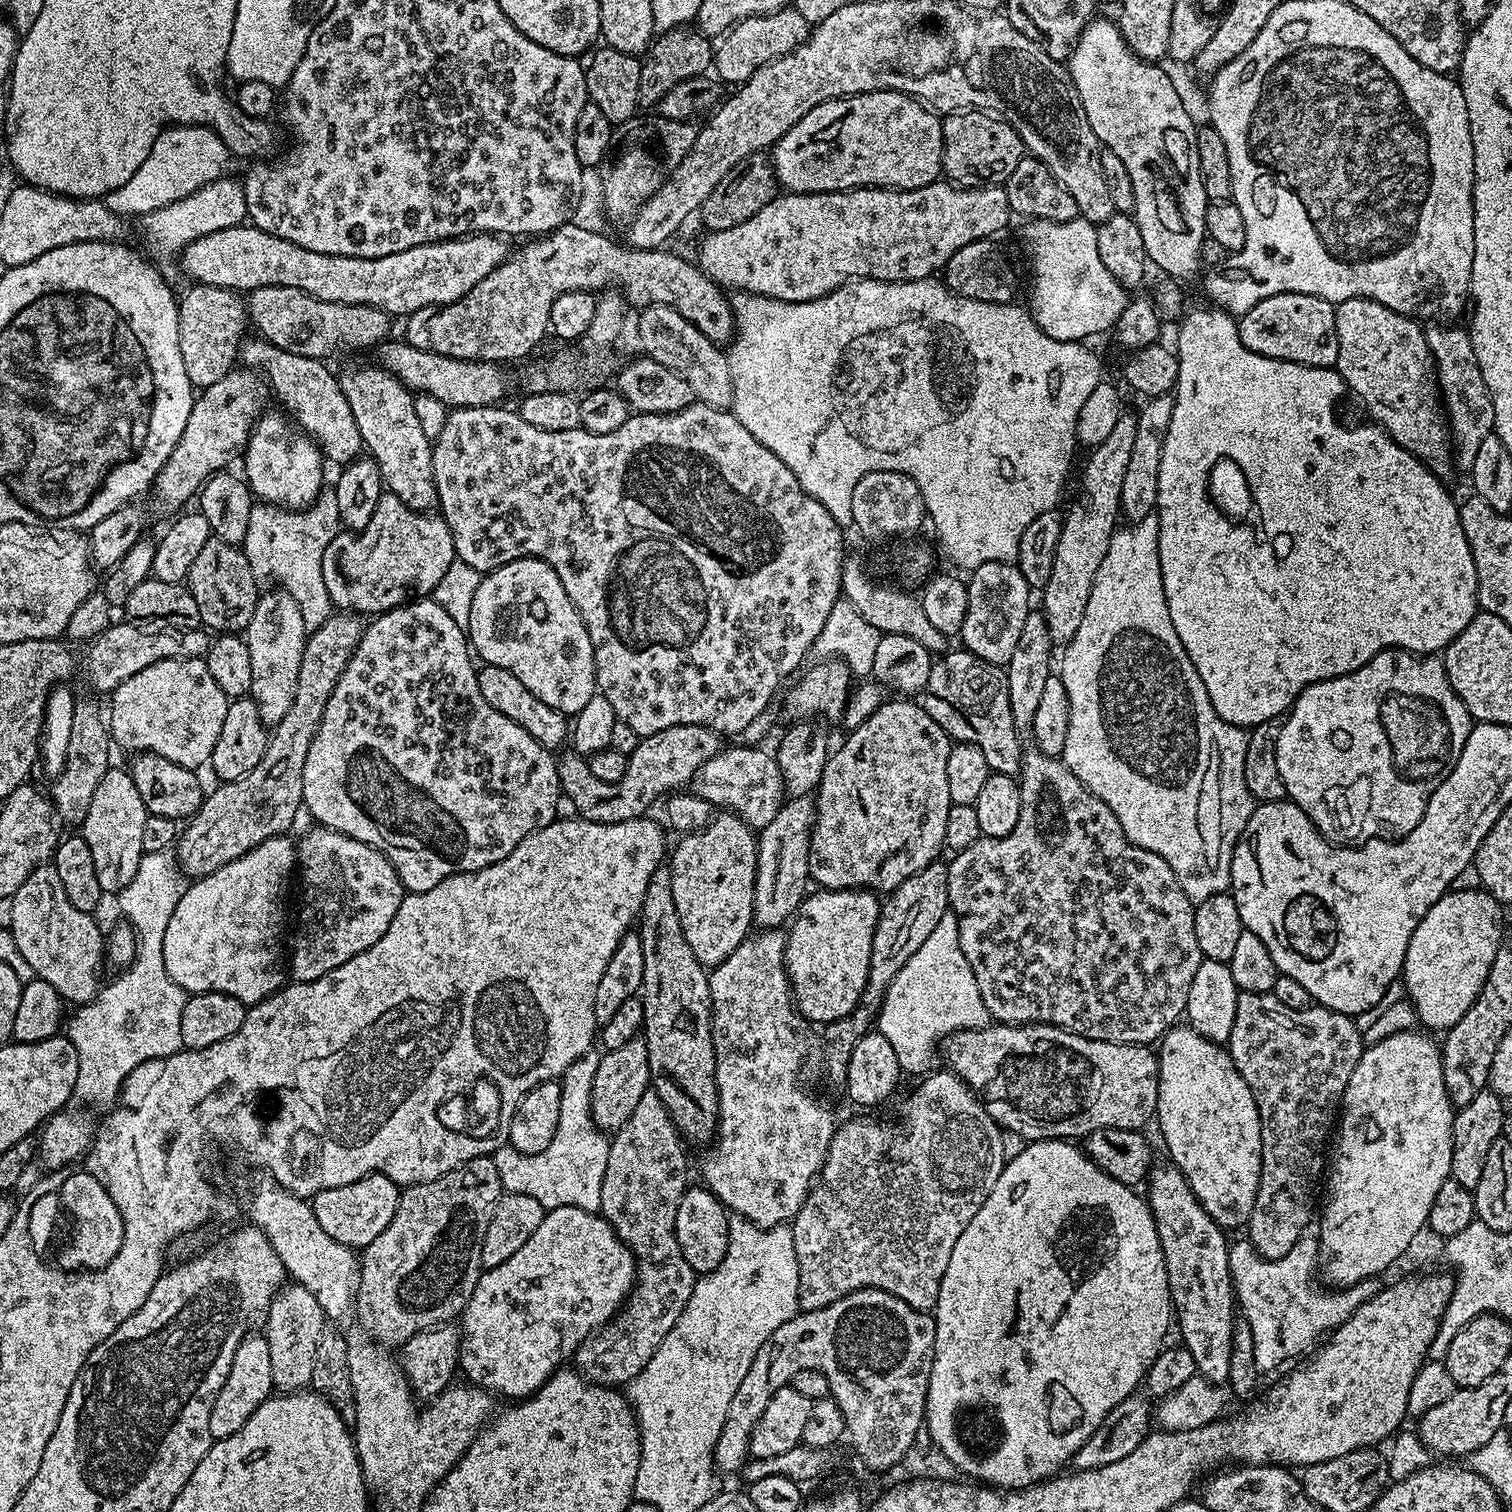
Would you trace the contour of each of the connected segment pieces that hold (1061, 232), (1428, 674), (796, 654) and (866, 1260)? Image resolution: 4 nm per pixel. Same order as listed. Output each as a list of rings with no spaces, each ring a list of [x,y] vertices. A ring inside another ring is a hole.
[[[1083,218],[1070,222],[1050,222],[1029,219],[1024,228],[1024,252],[1032,259],[1032,304],[1030,311],[1036,324],[1050,338],[1055,340],[1087,341],[1087,336],[1115,329],[1122,310],[1130,299],[1129,289],[1123,288],[1106,270],[1096,249],[1096,225]]]
[[[1383,648],[1378,655],[1370,658],[1370,662],[1366,662],[1358,670],[1317,684],[1308,684],[1300,691],[1290,711],[1283,717],[1280,733],[1276,736],[1278,774],[1282,774],[1282,782],[1288,791],[1287,799],[1311,818],[1313,826],[1327,840],[1360,842],[1365,838],[1399,838],[1407,836],[1414,830],[1414,826],[1418,826],[1418,822],[1422,822],[1428,799],[1434,794],[1434,790],[1438,790],[1438,786],[1442,786],[1442,782],[1446,782],[1446,778],[1454,770],[1462,754],[1462,746],[1466,746],[1466,738],[1473,731],[1472,715],[1466,710],[1462,698],[1454,694],[1444,669],[1443,659],[1432,654],[1405,652],[1402,648]]]
[[[697,402],[686,406],[686,410],[678,410],[670,414],[646,414],[645,412],[632,414],[629,415],[626,422],[622,422],[622,426],[618,426],[618,430],[614,430],[610,434],[594,434],[581,427],[564,429],[561,432],[539,429],[538,426],[532,426],[526,422],[526,419],[520,416],[519,411],[512,409],[511,412],[510,409],[504,407],[452,408],[446,418],[446,426],[442,426],[442,434],[438,434],[438,438],[432,446],[432,473],[436,482],[438,512],[448,523],[448,529],[452,531],[459,560],[466,562],[466,566],[474,566],[474,570],[478,570],[482,574],[493,572],[496,568],[501,568],[527,556],[533,556],[536,560],[545,560],[556,571],[562,586],[566,586],[566,594],[570,594],[570,598],[576,604],[576,609],[583,616],[584,625],[588,628],[592,644],[600,644],[600,660],[604,660],[604,652],[608,652],[608,668],[612,668],[612,672],[616,672],[616,676],[596,676],[599,695],[604,696],[606,702],[610,702],[610,706],[614,706],[617,720],[626,722],[626,726],[633,728],[641,738],[650,734],[658,734],[670,726],[702,726],[721,733],[725,737],[732,736],[735,732],[747,733],[750,725],[759,716],[765,715],[769,711],[768,703],[771,702],[772,695],[779,690],[780,683],[803,662],[807,652],[813,651],[818,634],[822,634],[822,630],[829,627],[831,620],[828,619],[831,618],[832,611],[836,608],[836,599],[839,601],[842,596],[840,583],[846,559],[846,553],[844,553],[845,529],[838,522],[834,522],[834,518],[830,518],[830,510],[826,510],[826,506],[822,506],[822,502],[818,502],[810,494],[806,494],[806,490],[802,490],[802,486],[790,470],[790,466],[786,466],[786,462],[782,462],[782,458],[778,458],[778,454],[774,454],[766,446],[762,446],[762,442],[758,438],[754,438],[754,434],[750,434],[750,430],[746,430],[746,426],[742,426],[742,422],[738,422],[738,418],[730,410]],[[800,564],[812,564],[812,572],[800,572]],[[808,584],[812,584],[812,600],[804,600],[808,596]]]
[[[951,1070],[943,1071],[933,1071],[921,1079],[925,1080],[909,1094],[897,1120],[848,1120],[837,1127],[824,1159],[824,1169],[821,1170],[812,1191],[808,1193],[802,1210],[798,1210],[796,1219],[790,1224],[794,1234],[794,1250],[798,1254],[798,1290],[803,1311],[825,1308],[830,1302],[838,1302],[838,1298],[863,1288],[886,1290],[920,1312],[935,1309],[938,1290],[942,1286],[942,1274],[946,1274],[946,1266],[950,1266],[950,1253],[954,1250],[954,1242],[962,1238],[962,1230],[966,1230],[974,1214],[980,1212],[982,1202],[986,1202],[990,1190],[994,1190],[994,1182],[998,1182],[1006,1163],[1002,1154],[1000,1125],[994,1122],[994,1118],[990,1118],[980,1102],[980,1097],[961,1076]]]

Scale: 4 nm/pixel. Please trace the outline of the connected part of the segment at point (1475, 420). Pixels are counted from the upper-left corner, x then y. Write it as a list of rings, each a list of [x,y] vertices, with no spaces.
[[[1440,324],[1437,328],[1429,327],[1424,337],[1432,351],[1432,362],[1436,365],[1436,382],[1454,445],[1455,463],[1459,467],[1461,464],[1464,470],[1471,469],[1482,438],[1493,435],[1496,426],[1490,390],[1482,378],[1482,370],[1478,370],[1472,340],[1463,327],[1447,328]]]

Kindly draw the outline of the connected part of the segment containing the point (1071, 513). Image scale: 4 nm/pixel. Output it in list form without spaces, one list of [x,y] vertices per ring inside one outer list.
[[[1125,414],[1118,418],[1106,442],[1087,453],[1088,461],[1080,472],[1076,501],[1069,506],[1068,512],[1063,513],[1062,534],[1058,538],[1058,550],[1054,550],[1054,570],[1050,570],[1050,582],[1046,582],[1042,589],[1046,626],[1057,645],[1067,646],[1074,634],[1078,634],[1078,625],[1082,622],[1082,614],[1086,614],[1086,602],[1090,602],[1090,590],[1094,586],[1098,566],[1102,566],[1102,558],[1106,558],[1106,550],[1110,550],[1112,535],[1118,527],[1116,519],[1122,516],[1122,474],[1126,474],[1137,430],[1135,415]]]

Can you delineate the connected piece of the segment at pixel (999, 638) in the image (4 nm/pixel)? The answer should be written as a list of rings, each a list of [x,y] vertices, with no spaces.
[[[986,562],[978,564],[971,569],[967,577],[968,585],[968,605],[966,606],[966,622],[962,622],[962,630],[959,639],[964,640],[963,647],[969,652],[973,652],[978,658],[982,658],[991,664],[1006,666],[1014,654],[1014,646],[1018,638],[1022,635],[1022,626],[1026,622],[1030,611],[1028,605],[1028,595],[1030,589],[1026,578],[1022,578],[1019,568],[1012,562]]]

